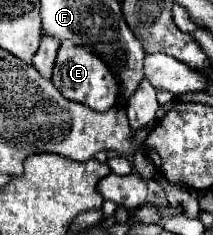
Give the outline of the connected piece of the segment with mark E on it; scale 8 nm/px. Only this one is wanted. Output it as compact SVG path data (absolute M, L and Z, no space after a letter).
M75 44L59 46L59 56L55 60L51 82L67 100L81 102L81 104L89 106L91 110L103 112L117 104L117 96L119 96L117 80L113 80L109 68L105 68L105 64L101 64L101 58L93 56L91 52L85 52L85 48L77 48Z

